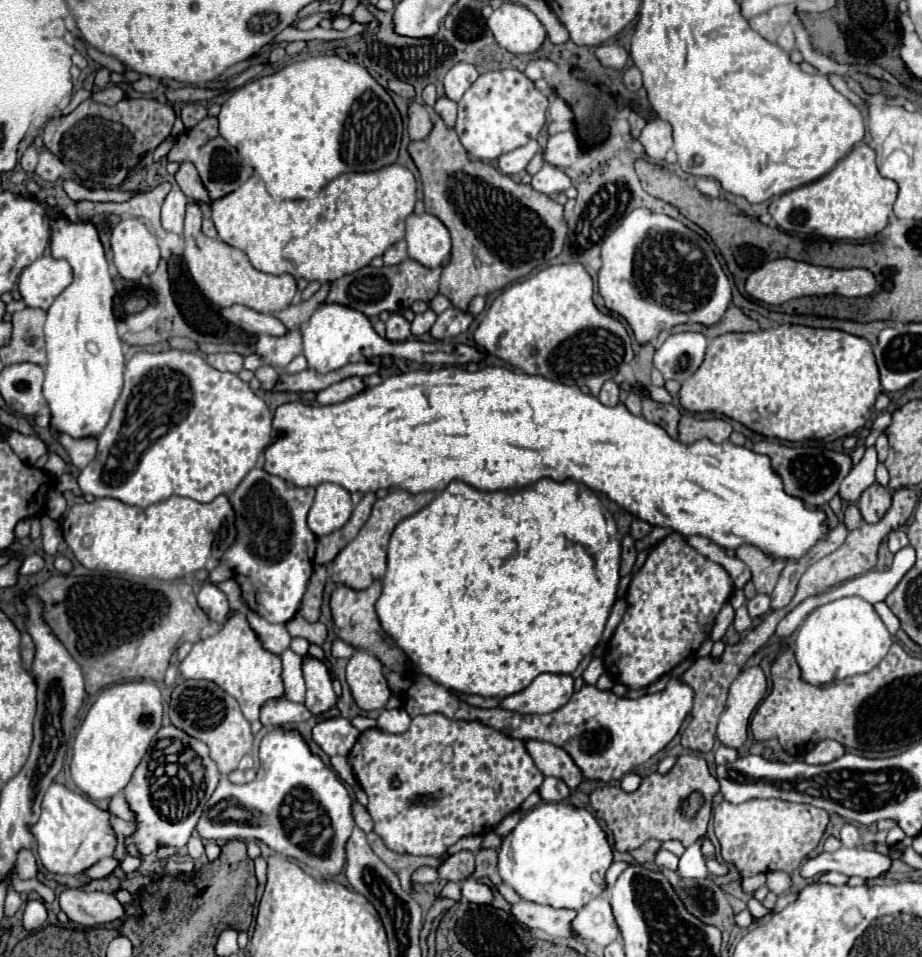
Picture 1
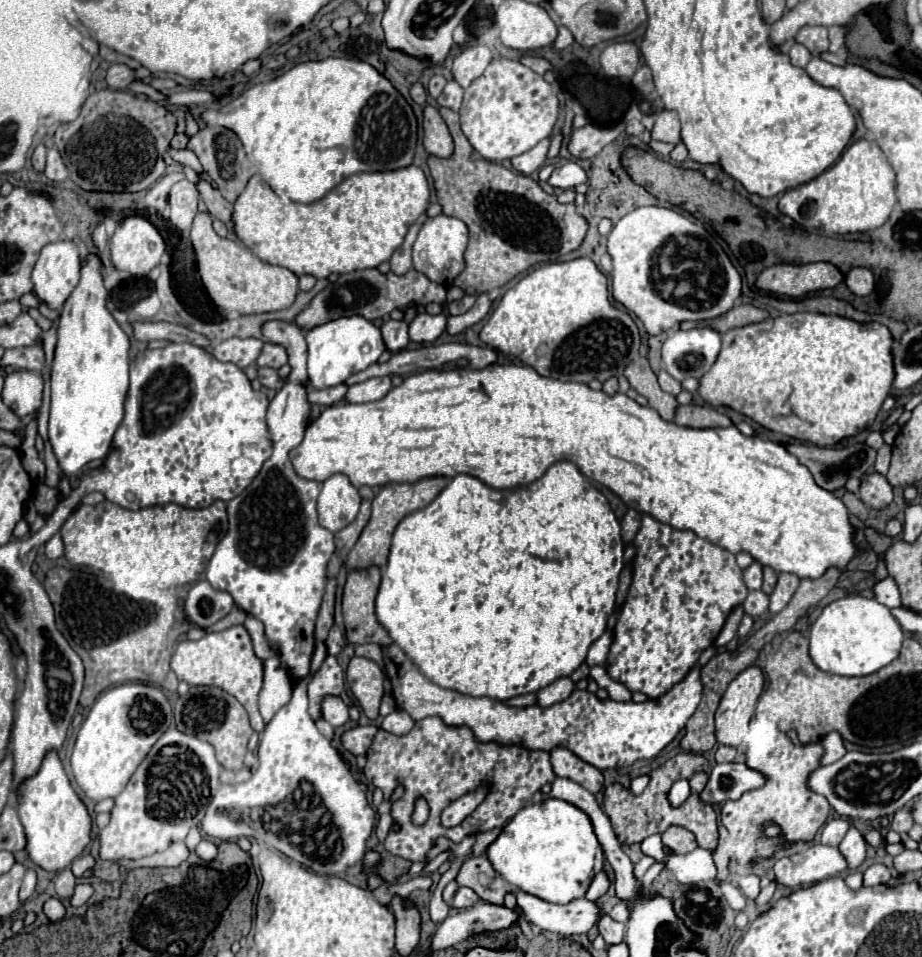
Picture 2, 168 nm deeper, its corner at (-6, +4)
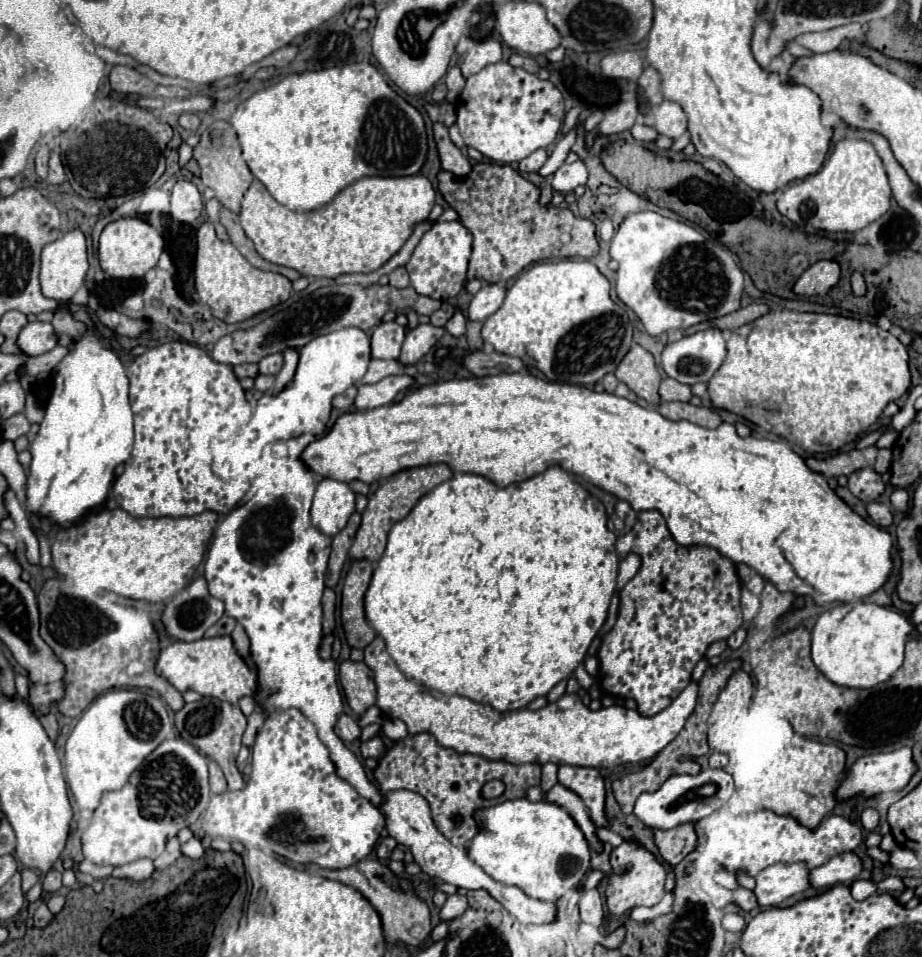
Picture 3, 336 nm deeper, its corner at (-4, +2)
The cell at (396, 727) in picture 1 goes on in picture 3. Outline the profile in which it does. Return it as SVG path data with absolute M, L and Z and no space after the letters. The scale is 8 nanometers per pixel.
M388 719L388 721L384 721L382 731L384 731L384 735L386 735L390 741L402 741L404 737L408 737L406 725L404 725L400 719Z

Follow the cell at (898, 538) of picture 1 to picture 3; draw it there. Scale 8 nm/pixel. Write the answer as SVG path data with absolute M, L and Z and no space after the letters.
M870 501L870 503L866 505L866 511L868 511L868 517L870 517L878 527L888 527L888 525L892 525L892 513L890 513L890 509L888 509L884 503L880 503L880 501Z

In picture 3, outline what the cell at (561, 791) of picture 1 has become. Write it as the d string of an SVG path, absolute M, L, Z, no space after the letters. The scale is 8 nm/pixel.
M558 783L558 785L554 785L554 787L546 793L546 801L562 807L562 809L576 821L576 825L580 827L580 831L584 833L586 841L590 843L590 847L592 847L594 851L600 851L600 849L602 849L600 841L596 839L596 825L592 823L586 807L582 805L582 801L578 799L576 793L572 793L570 789L566 789L564 785Z

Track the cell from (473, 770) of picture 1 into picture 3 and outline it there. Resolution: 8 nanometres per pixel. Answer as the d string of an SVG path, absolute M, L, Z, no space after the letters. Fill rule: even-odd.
M420 733L388 747L388 753L378 761L374 779L382 793L394 789L408 789L422 795L432 809L436 829L454 845L464 845L478 833L472 813L488 805L524 797L528 787L540 785L540 765L538 763L514 765L506 761L488 761L486 757L480 755L460 755L452 749L440 747L432 735ZM492 779L500 779L506 785L506 791L498 799L484 799L482 787ZM456 817L460 817L458 825Z

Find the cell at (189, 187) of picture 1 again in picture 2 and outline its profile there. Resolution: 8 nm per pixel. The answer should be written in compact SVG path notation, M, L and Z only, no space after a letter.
M200 179L196 183L198 187L198 193L200 193L200 199L204 201L208 213L220 221L224 221L228 227L232 227L232 221L230 221L230 215L232 215L232 203L226 201L220 191L216 187L212 187L206 179Z

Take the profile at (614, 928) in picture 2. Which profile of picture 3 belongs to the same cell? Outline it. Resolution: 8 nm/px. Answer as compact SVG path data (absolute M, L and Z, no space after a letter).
M590 889L590 891L580 895L578 909L580 909L580 919L584 923L590 923L594 927L602 927L602 923L604 923L604 903L602 903L602 897L596 889Z

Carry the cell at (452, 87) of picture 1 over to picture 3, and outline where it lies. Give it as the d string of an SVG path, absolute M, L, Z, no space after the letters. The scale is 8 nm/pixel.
M483 39L477 41L476 45L464 55L462 61L462 75L470 77L474 73L478 73L480 69L484 69L486 65L498 63L503 58L503 47L500 41L494 39Z

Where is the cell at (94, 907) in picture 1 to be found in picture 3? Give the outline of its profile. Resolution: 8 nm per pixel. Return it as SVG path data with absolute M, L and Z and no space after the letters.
M50 869L42 879L42 889L48 893L56 893L62 887L62 873L58 869Z

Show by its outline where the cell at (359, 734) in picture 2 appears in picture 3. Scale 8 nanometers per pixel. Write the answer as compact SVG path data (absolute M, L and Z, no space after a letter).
M374 737L374 739L366 741L366 743L362 743L362 749L360 751L362 751L362 757L364 759L368 759L368 757L380 759L386 753L386 745L384 745L384 741L380 737Z

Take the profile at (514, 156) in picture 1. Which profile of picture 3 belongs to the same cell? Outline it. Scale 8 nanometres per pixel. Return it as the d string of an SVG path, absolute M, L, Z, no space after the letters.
M538 149L538 151L534 151L532 155L528 155L526 159L522 159L522 161L518 163L518 167L520 167L522 173L536 173L536 171L544 165L546 157L548 157L546 151L544 151L544 149Z

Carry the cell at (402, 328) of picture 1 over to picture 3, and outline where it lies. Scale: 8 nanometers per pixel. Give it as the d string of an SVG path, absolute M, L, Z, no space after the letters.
M396 321L380 323L370 335L372 359L398 359L404 341L404 329Z

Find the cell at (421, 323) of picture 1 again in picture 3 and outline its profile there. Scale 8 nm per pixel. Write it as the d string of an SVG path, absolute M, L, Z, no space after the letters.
M418 325L416 329L412 329L406 339L404 339L404 345L402 345L402 355L398 359L398 363L402 367L408 367L408 365L414 365L418 363L436 343L438 339L444 335L444 329L442 327L434 327L434 325Z

